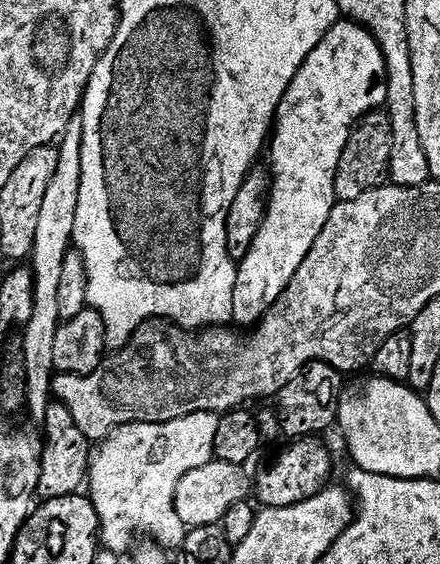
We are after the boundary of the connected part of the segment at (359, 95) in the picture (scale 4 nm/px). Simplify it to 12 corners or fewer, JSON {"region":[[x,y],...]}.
{"region":[[339,19],[292,78],[268,140],[272,187],[237,265],[257,325],[336,203],[350,131],[381,109],[376,38]]}

